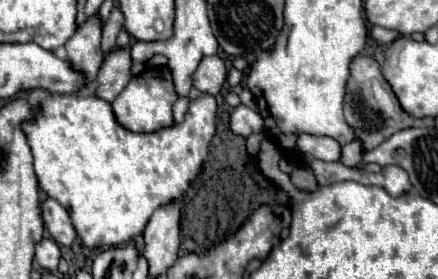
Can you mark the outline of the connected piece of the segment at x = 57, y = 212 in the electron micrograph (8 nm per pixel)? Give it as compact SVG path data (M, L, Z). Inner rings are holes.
M47 197L41 203L41 217L45 221L47 231L51 233L51 237L59 245L63 245L63 247L71 247L73 245L73 241L77 239L77 233L75 233L75 227L71 223L71 217L69 217L65 207L61 207L55 199Z

